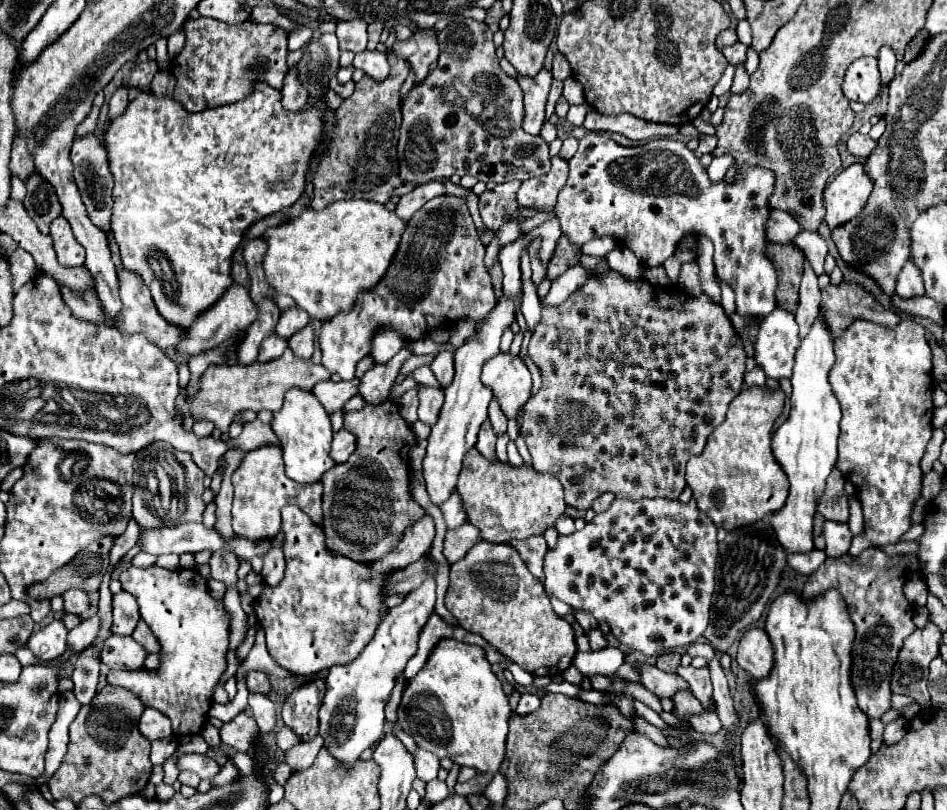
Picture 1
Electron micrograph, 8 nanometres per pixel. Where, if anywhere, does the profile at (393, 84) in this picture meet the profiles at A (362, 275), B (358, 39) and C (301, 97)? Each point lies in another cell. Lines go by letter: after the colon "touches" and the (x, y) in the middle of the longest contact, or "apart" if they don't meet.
A: touches (346, 199)
B: apart
C: apart

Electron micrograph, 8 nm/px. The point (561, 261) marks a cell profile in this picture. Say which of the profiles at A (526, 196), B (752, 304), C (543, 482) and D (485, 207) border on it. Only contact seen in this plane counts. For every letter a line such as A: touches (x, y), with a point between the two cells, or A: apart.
A: apart
B: touches (571, 240)
C: apart
D: apart

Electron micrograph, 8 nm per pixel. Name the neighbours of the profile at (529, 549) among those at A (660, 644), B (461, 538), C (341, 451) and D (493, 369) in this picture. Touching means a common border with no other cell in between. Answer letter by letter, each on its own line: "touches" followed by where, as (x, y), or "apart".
A: touches (543, 567)
B: apart
C: apart
D: apart

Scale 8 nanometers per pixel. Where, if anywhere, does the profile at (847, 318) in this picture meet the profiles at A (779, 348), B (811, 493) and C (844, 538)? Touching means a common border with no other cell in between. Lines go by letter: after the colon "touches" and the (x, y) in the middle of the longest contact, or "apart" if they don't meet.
A: apart
B: touches (827, 327)
C: apart

